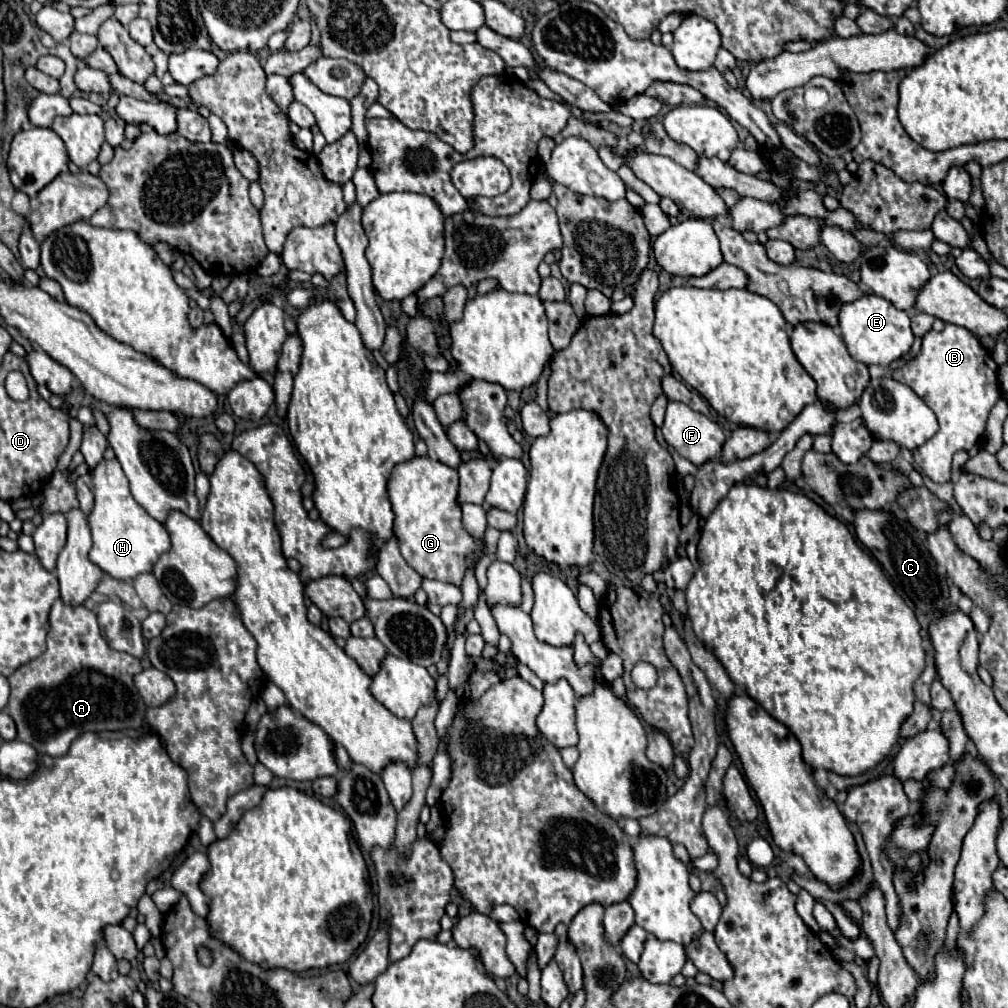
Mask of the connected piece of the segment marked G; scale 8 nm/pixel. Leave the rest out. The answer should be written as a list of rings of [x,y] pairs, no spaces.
[[[413,457],[395,465],[389,479],[389,499],[395,513],[395,535],[399,539],[405,561],[427,579],[439,579],[461,585],[465,573],[465,557],[481,549],[479,543],[463,529],[461,509],[457,507],[457,471],[429,457]]]

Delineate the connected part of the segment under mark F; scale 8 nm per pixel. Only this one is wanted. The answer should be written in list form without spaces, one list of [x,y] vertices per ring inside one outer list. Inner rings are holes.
[[[669,401],[667,405],[667,413],[665,413],[665,423],[663,423],[663,437],[665,441],[685,459],[689,459],[695,465],[703,465],[715,457],[721,455],[721,447],[725,441],[725,433],[723,429],[711,421],[707,415],[693,411],[691,407],[687,407],[685,403],[679,401]]]

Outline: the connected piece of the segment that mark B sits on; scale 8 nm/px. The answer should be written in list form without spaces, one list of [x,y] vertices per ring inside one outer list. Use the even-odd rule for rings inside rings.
[[[947,323],[943,331],[939,331],[939,333],[929,331],[923,337],[921,351],[915,355],[915,359],[911,359],[903,367],[895,369],[893,379],[909,385],[937,415],[939,431],[927,443],[913,449],[913,459],[919,465],[919,471],[925,473],[929,479],[933,479],[935,483],[949,483],[953,455],[957,451],[969,451],[983,437],[989,411],[1001,399],[1001,389],[999,389],[999,381],[997,381],[997,363],[993,361],[991,353],[987,349],[983,349],[979,339],[969,329]]]

